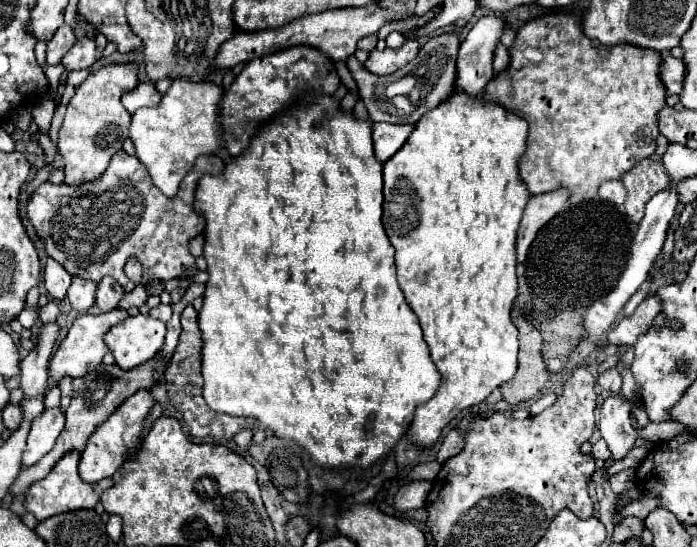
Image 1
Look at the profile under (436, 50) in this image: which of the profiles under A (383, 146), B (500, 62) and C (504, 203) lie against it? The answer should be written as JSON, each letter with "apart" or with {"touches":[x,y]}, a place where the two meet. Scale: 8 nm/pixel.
{"A":{"touches":[393,123]},"B":"apart","C":{"touches":[434,107]}}

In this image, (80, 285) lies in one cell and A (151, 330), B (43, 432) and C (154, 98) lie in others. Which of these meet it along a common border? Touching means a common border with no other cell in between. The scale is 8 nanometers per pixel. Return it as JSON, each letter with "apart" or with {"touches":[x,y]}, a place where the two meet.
{"A":"apart","B":"apart","C":"apart"}

